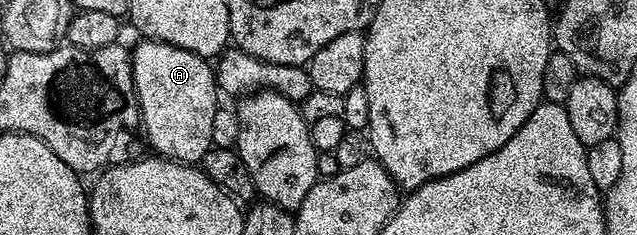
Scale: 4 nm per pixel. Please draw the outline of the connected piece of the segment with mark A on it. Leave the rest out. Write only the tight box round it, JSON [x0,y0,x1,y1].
[131,40,216,164]

